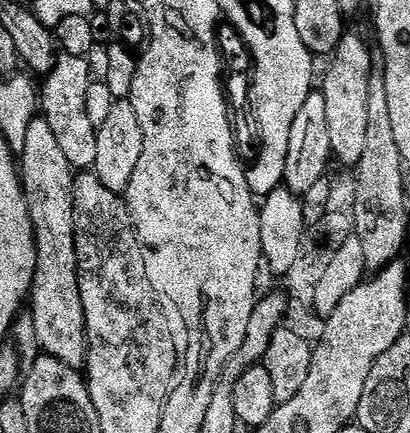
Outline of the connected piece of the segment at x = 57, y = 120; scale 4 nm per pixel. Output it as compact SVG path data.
M57 55L52 71L43 77L38 92L39 111L44 120L50 122L62 154L66 154L66 162L70 162L76 170L95 169L98 158L97 128L86 114L86 90L94 80L94 76L88 73L88 63L82 56Z

